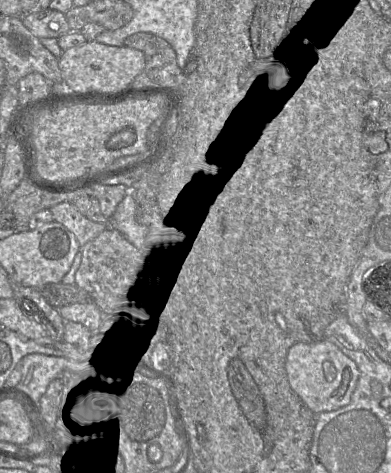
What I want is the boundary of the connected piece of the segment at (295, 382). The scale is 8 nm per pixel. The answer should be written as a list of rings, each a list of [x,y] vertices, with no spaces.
[[[327,339],[294,344],[287,354],[286,372],[291,388],[315,414],[347,406],[360,377],[356,363]]]

